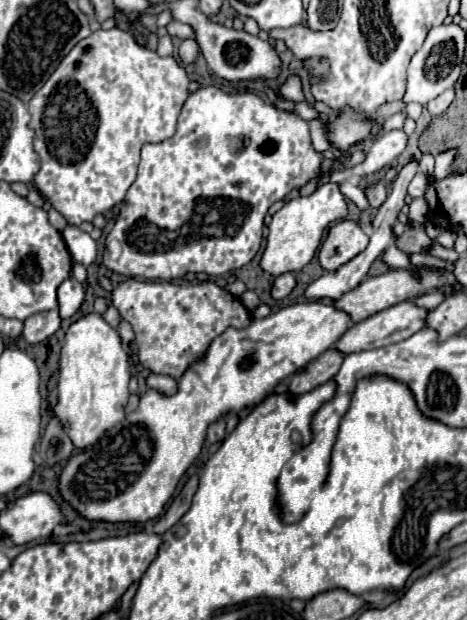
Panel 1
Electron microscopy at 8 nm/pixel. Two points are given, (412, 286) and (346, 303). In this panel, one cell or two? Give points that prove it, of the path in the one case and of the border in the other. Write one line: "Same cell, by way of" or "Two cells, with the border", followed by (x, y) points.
Same cell, by way of (377, 295)

